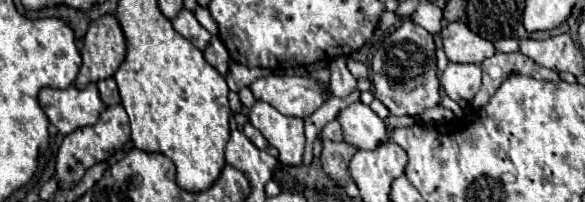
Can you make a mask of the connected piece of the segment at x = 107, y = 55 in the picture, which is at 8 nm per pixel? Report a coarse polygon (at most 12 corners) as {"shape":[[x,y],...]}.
{"shape":[[114,16],[94,20],[84,36],[78,90],[110,78],[126,54]]}

